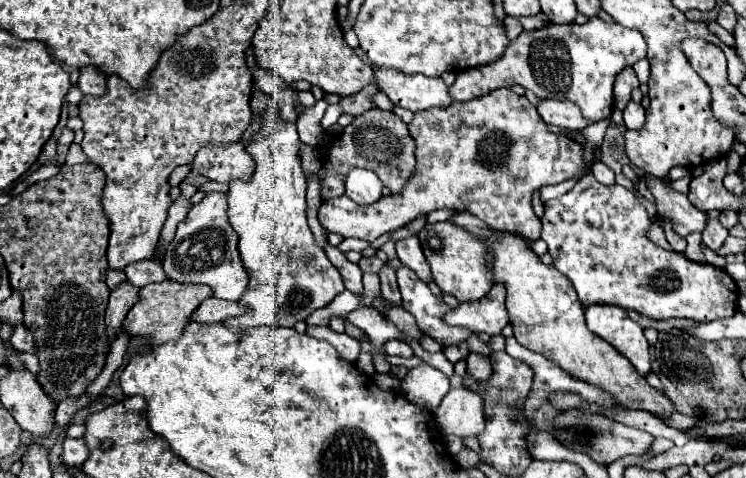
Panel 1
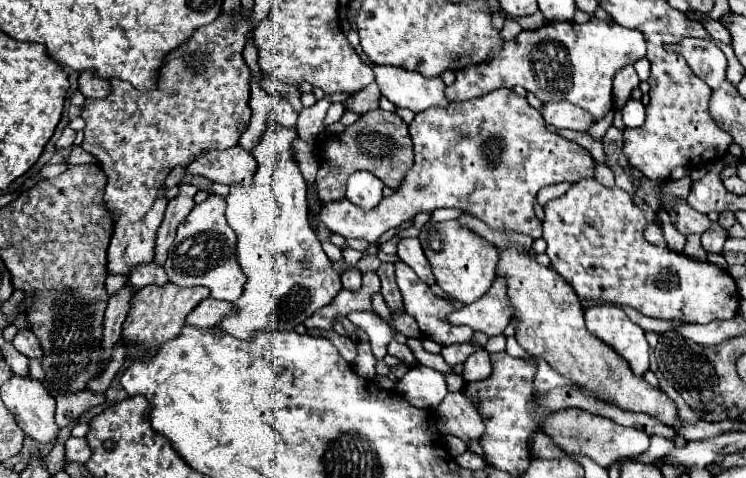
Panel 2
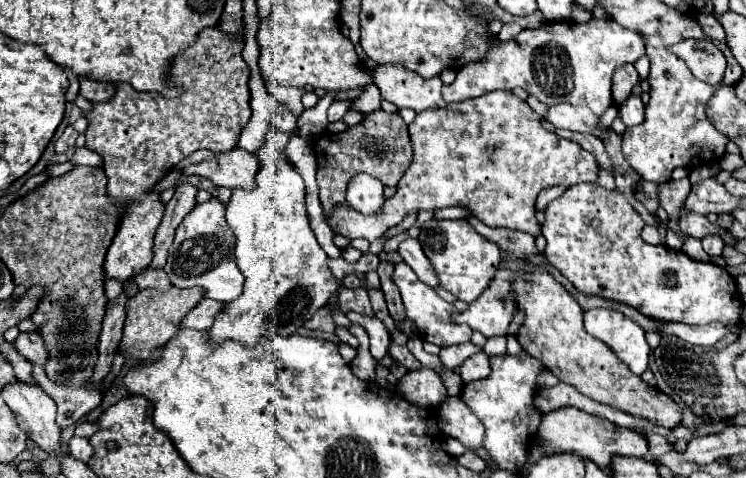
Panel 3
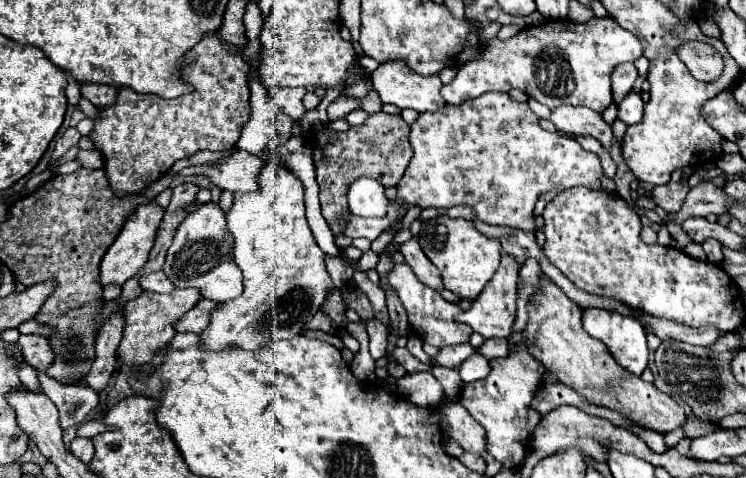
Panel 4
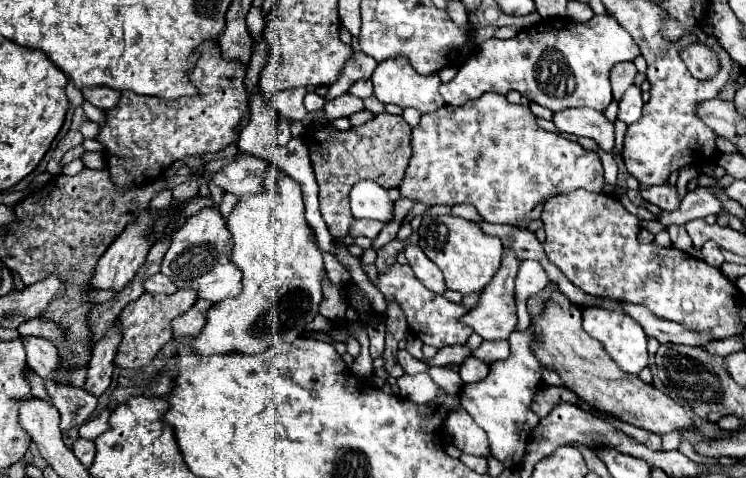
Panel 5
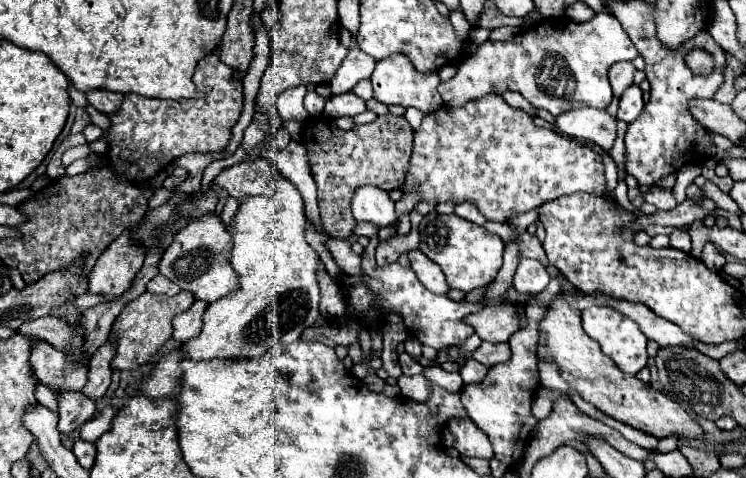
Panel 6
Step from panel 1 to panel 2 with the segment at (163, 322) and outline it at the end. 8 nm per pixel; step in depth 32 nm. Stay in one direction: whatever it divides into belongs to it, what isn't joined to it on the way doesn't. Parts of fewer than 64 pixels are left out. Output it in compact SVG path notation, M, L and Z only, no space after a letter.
M164 284L164 288L160 286L148 286L136 292L136 298L132 300L132 308L126 316L124 322L124 340L132 346L134 342L140 342L146 346L146 350L158 348L164 342L176 338L180 334L180 330L186 324L186 316L196 308L196 304L200 304L200 300L208 298L208 288L200 288L200 286L192 286L192 288L180 288L178 284Z

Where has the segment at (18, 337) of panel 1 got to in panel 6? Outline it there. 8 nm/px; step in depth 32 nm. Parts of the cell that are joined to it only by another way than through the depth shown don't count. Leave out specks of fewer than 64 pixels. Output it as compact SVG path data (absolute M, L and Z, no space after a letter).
M36 340L36 344L32 344L30 360L36 376L54 390L82 390L86 384L88 368L70 364L64 354L46 340Z

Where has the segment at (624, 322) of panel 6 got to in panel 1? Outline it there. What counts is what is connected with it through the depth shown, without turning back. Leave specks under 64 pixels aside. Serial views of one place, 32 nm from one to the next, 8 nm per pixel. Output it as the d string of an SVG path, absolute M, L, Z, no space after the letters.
M594 304L586 308L588 328L610 342L620 354L624 354L634 368L646 376L650 368L650 344L638 322L634 322L620 306Z

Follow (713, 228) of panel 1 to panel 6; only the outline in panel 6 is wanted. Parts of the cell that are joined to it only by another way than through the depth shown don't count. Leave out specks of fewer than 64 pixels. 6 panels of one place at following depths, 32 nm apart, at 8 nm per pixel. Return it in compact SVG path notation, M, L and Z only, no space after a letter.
M708 242L706 246L704 246L704 250L702 250L702 258L700 258L708 268L714 268L714 270L720 270L722 266L724 266L724 256L722 256L722 252L716 248L716 244L712 244L712 242Z

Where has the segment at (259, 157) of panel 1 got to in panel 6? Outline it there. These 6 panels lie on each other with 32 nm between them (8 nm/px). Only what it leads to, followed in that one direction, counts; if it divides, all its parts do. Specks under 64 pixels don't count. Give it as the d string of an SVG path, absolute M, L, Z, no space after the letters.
M276 174L272 180L274 196L248 196L240 202L238 212L232 218L232 266L240 274L240 290L222 300L216 300L204 312L204 326L198 338L192 338L184 344L184 352L194 360L210 358L256 358L262 356L274 344L292 344L300 334L314 324L320 316L320 286L318 286L318 268L320 256L306 242L306 216L304 202L294 182Z

